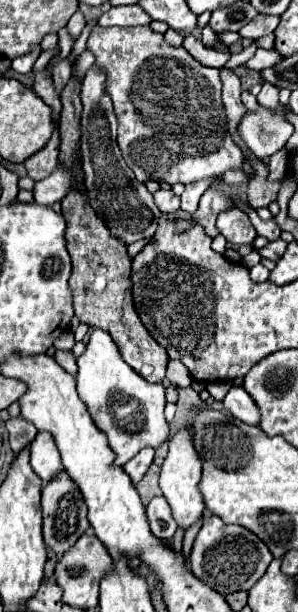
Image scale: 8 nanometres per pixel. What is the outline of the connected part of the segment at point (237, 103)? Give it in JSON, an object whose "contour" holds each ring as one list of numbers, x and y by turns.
{"contour":[[221,68,221,82,223,82,223,104,225,104,225,112,227,112,229,132,233,134,233,140,237,144,241,144,241,140,237,140,235,128,237,128,237,120,241,120,241,116,247,112,247,108,241,102,239,76,229,68]]}

